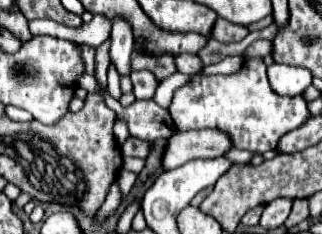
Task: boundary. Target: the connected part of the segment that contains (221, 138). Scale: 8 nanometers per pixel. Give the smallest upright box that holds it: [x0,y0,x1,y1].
[162,129,234,169]

